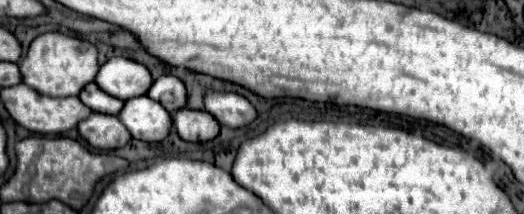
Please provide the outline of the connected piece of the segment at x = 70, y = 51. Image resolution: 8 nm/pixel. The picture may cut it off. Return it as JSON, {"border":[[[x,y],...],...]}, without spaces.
{"border":[[[44,33],[30,43],[18,67],[22,73],[22,83],[32,87],[34,91],[40,91],[42,95],[50,97],[68,97],[78,95],[86,83],[94,81],[100,65],[98,51],[92,43],[86,43],[76,37],[66,37],[62,33]]]}

